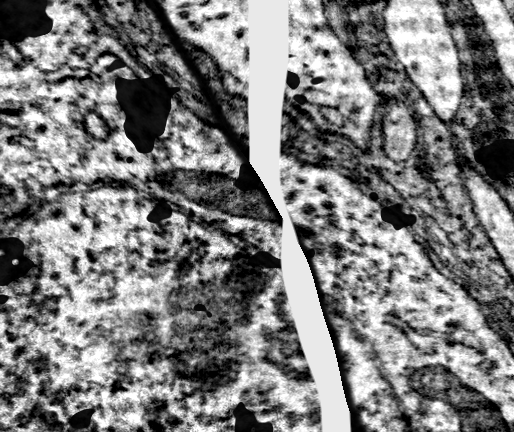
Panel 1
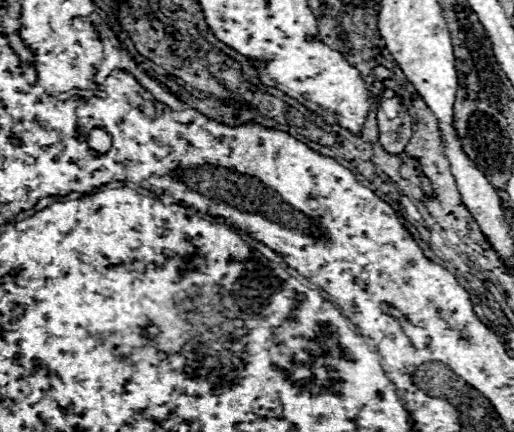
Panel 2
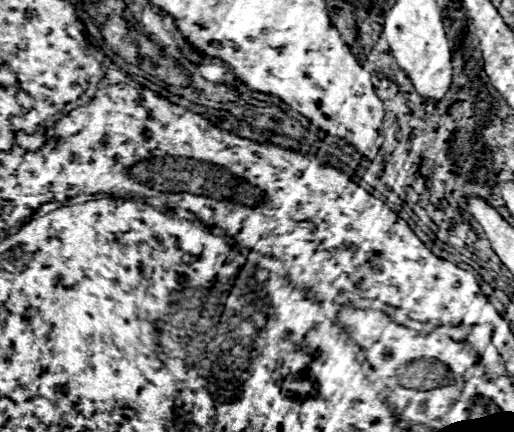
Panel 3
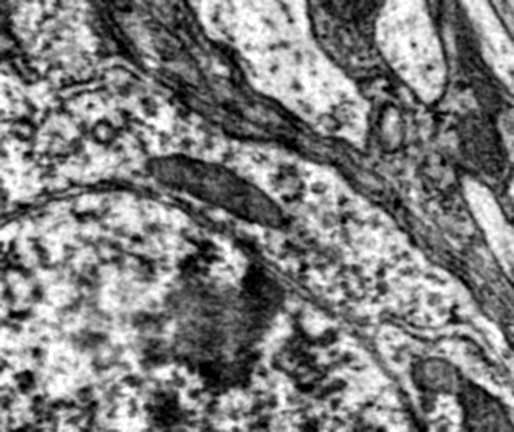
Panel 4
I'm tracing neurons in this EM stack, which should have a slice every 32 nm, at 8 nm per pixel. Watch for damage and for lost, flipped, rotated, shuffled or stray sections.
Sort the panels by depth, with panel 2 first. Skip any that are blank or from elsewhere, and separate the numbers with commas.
2, 1, 4, 3

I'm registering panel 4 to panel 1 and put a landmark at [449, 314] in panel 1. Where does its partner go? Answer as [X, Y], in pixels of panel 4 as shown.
[443, 302]

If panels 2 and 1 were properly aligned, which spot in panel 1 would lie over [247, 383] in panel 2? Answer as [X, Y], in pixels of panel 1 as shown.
[236, 378]

